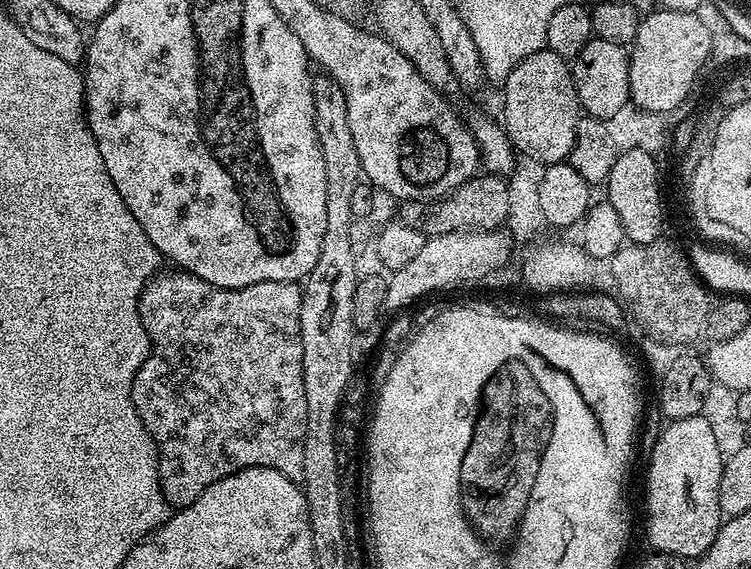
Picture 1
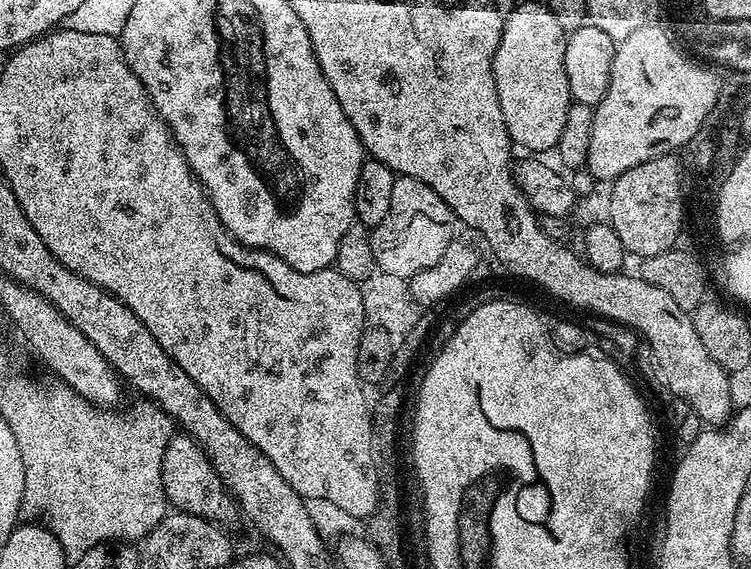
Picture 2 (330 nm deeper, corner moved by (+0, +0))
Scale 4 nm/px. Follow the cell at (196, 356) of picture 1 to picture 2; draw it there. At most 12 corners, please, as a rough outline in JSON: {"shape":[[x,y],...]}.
{"shape":[[173,435],[160,481],[175,511],[238,516],[204,449]]}

